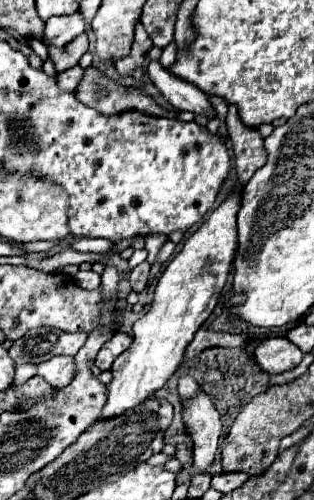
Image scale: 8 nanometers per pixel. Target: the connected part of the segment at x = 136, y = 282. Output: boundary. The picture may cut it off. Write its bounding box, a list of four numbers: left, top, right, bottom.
[130,261,151,293]

